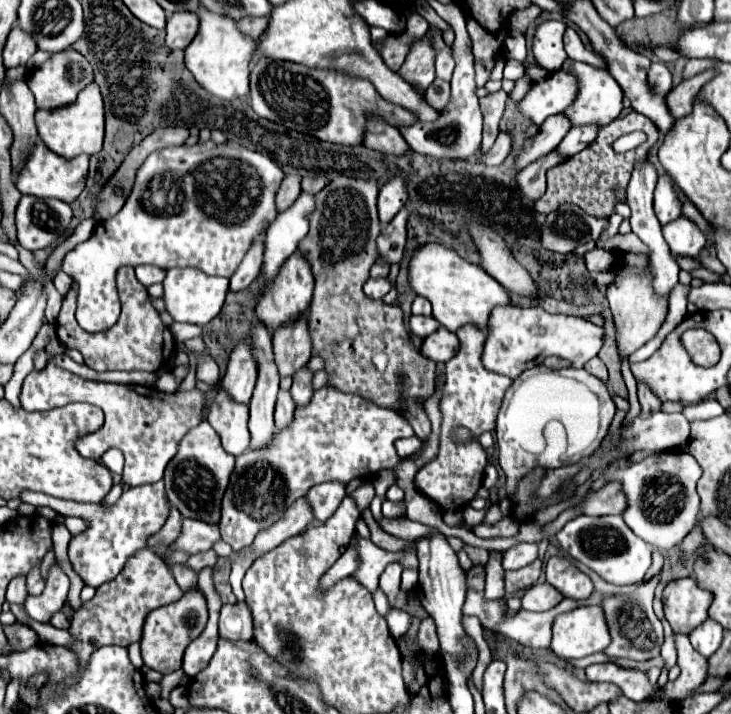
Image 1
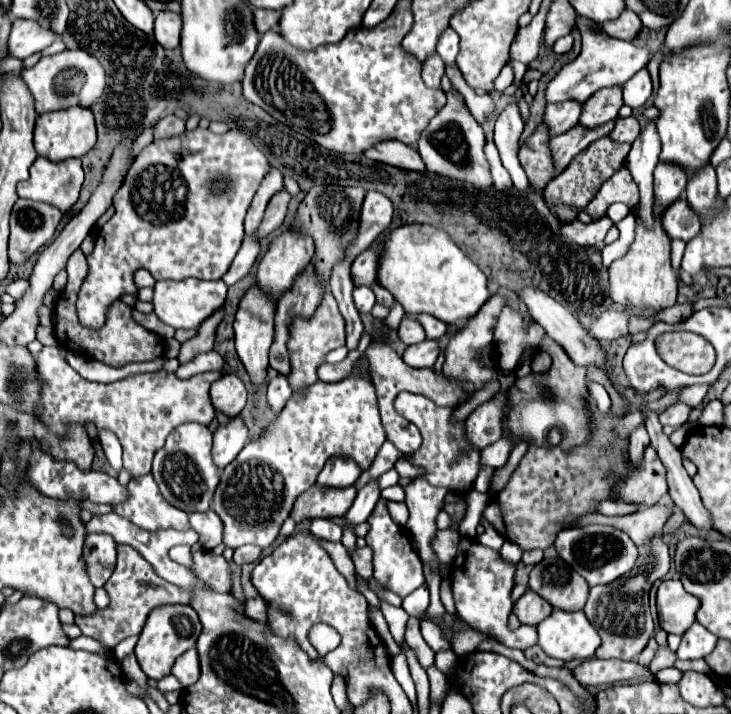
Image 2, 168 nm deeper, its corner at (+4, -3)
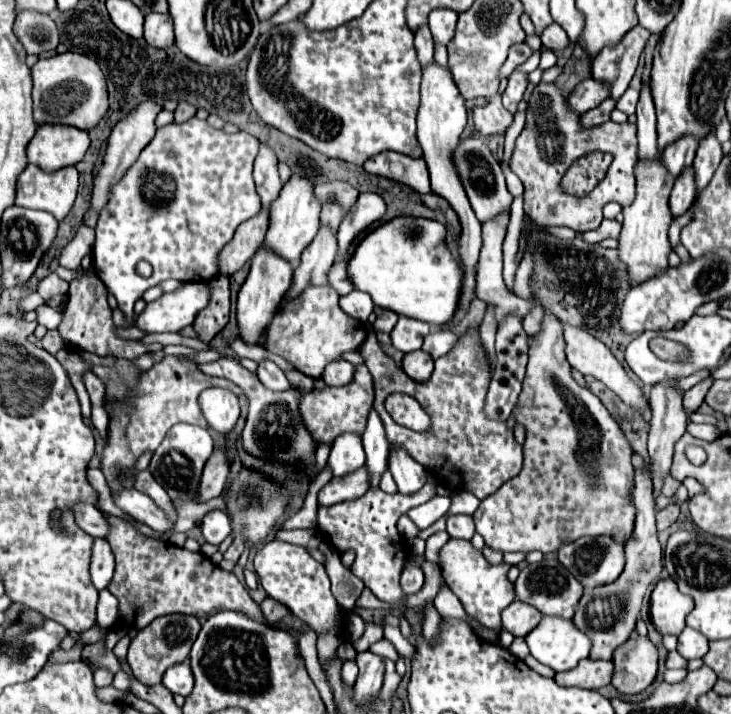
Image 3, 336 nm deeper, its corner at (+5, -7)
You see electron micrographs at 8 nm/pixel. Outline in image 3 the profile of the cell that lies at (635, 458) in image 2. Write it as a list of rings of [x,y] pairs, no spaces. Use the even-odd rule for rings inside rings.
[[[645,460],[635,462],[635,488],[633,488],[633,504],[635,504],[635,530],[633,536],[625,544],[627,564],[623,574],[605,586],[585,590],[583,598],[579,600],[577,612],[573,616],[575,626],[579,626],[581,632],[587,632],[593,640],[591,658],[593,660],[611,660],[613,652],[625,644],[631,634],[635,632],[639,614],[641,614],[641,602],[645,596],[645,590],[655,578],[659,578],[663,570],[663,550],[657,540],[657,526],[655,526],[655,504],[653,504],[653,484],[651,476],[647,474]]]

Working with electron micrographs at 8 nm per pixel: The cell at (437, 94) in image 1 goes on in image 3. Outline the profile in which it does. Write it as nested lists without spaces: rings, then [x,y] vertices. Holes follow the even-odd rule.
[[[419,28],[419,32],[415,34],[415,50],[417,50],[417,58],[421,62],[421,66],[429,66],[433,64],[433,36],[429,32],[429,28]]]

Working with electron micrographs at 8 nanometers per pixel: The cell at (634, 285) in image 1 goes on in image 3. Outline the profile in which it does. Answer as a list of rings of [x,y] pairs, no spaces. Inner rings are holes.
[[[655,160],[655,164],[647,164],[647,168],[643,168],[643,164],[637,162],[635,176],[637,176],[637,196],[631,206],[623,208],[625,220],[619,236],[619,258],[627,266],[631,282],[643,284],[659,274],[665,274],[669,268],[667,258],[671,254],[671,244],[667,240],[667,230],[669,224],[673,222],[673,216],[669,212],[669,194],[675,180],[671,180],[671,176],[667,176],[667,172],[659,168],[659,160]]]

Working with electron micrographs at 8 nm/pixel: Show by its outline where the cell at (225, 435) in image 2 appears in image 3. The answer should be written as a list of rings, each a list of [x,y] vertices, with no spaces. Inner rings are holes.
[[[213,450],[209,456],[203,476],[201,476],[201,486],[199,486],[199,500],[197,502],[207,502],[211,498],[217,498],[223,494],[227,476],[229,476],[231,464],[227,458],[227,450]]]

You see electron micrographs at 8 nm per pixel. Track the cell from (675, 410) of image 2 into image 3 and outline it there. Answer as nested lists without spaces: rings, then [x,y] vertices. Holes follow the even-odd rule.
[[[709,376],[709,378],[705,378],[703,382],[699,382],[697,386],[693,386],[691,390],[685,392],[685,396],[683,396],[683,410],[685,410],[687,414],[695,412],[695,410],[703,404],[703,398],[705,398],[705,394],[707,394],[707,390],[709,390],[711,384],[713,384],[713,380],[711,380],[711,376]]]

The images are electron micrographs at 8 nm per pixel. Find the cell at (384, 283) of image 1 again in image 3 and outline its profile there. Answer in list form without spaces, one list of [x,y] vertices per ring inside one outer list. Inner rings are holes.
[[[355,290],[347,296],[341,296],[339,300],[339,306],[343,308],[343,312],[347,312],[349,316],[353,316],[355,320],[359,322],[367,322],[369,314],[373,312],[373,300],[367,292],[361,292],[361,290]]]

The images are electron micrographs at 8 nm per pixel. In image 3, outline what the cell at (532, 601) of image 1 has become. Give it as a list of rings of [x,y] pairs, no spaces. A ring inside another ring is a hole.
[[[515,600],[501,612],[503,628],[509,630],[513,636],[527,636],[539,622],[543,614],[533,608],[531,604],[523,604],[521,600]]]

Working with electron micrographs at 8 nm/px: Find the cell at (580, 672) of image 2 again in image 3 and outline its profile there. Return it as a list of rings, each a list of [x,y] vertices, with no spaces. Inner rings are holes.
[[[581,660],[575,670],[559,672],[555,674],[555,682],[559,686],[577,686],[577,688],[587,688],[587,690],[599,690],[607,684],[611,684],[615,664],[607,660]]]

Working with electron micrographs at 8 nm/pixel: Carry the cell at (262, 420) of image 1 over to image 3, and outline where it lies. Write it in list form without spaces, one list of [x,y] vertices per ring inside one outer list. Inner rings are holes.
[[[261,246],[259,252],[253,256],[249,276],[247,276],[245,284],[241,286],[239,300],[237,300],[239,338],[245,344],[259,344],[261,336],[265,334],[267,326],[271,324],[275,312],[281,306],[281,300],[283,300],[287,288],[291,286],[291,276],[293,276],[291,264],[283,264],[283,260],[279,260],[279,256],[271,256],[271,252],[267,252],[265,246]]]

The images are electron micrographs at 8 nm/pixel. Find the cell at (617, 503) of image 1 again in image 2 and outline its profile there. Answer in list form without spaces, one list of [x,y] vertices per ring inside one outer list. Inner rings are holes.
[[[646,448],[644,462],[640,468],[634,470],[630,464],[630,478],[626,478],[618,490],[616,498],[624,502],[636,502],[652,506],[668,492],[666,486],[666,468],[660,462],[654,448]]]

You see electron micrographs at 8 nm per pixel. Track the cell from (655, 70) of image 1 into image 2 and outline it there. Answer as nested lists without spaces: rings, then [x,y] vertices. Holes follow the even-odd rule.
[[[646,68],[636,72],[626,84],[624,84],[624,104],[630,108],[640,108],[652,94],[652,80]]]

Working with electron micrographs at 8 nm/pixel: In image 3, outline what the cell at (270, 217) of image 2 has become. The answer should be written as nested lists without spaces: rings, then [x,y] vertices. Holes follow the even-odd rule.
[[[261,210],[251,220],[245,220],[237,228],[235,240],[231,240],[231,244],[227,244],[227,248],[223,248],[223,256],[221,256],[223,272],[221,274],[225,274],[225,276],[235,274],[261,248],[267,228],[269,228],[267,210]]]

